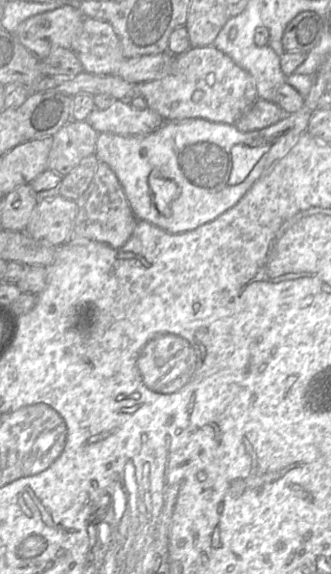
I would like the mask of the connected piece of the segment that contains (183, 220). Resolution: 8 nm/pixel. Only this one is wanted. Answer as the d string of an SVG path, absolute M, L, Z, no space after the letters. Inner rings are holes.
M301 109L284 115L278 122L266 128L249 132L239 131L233 124L212 122L203 118L165 121L156 131L144 136L122 136L101 132L97 135L95 155L115 173L138 221L146 221L166 232L178 234L194 230L236 205L252 185L268 173L306 132L311 112ZM151 175L176 185L178 192L168 218L158 213L149 197L147 184Z

